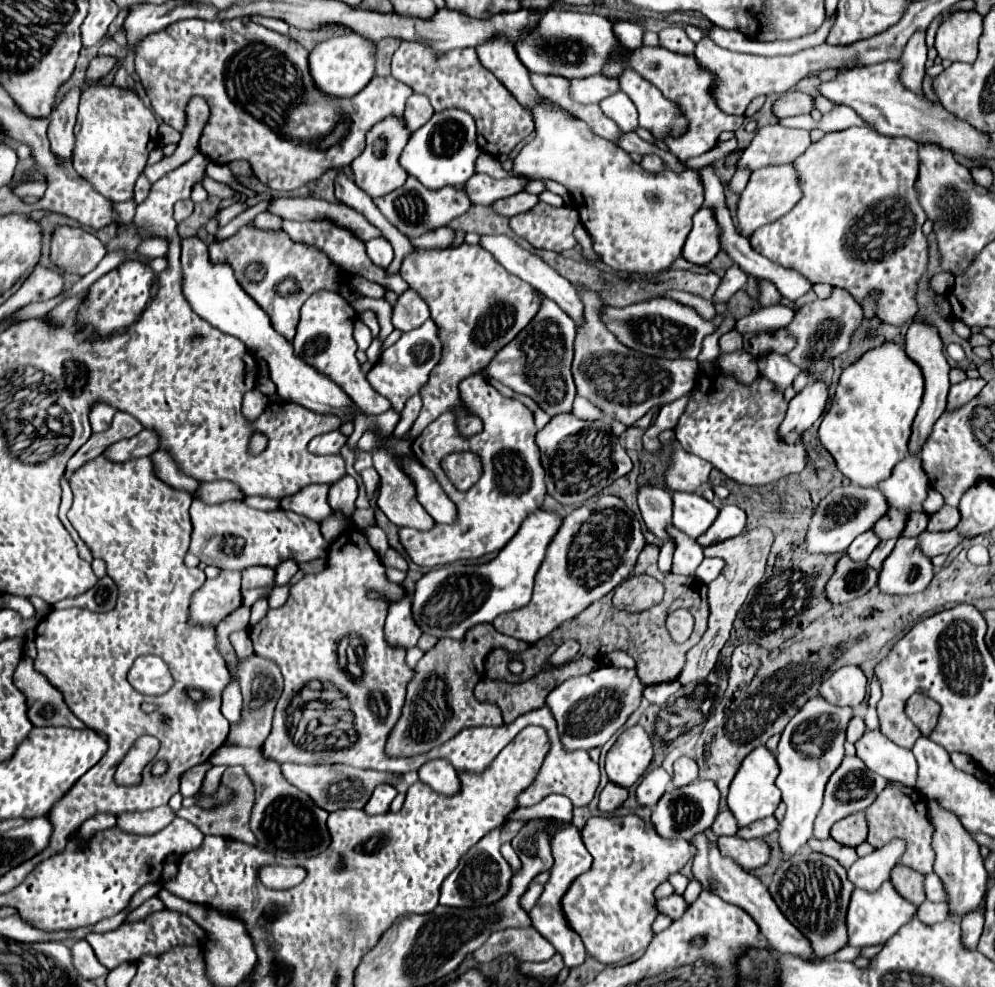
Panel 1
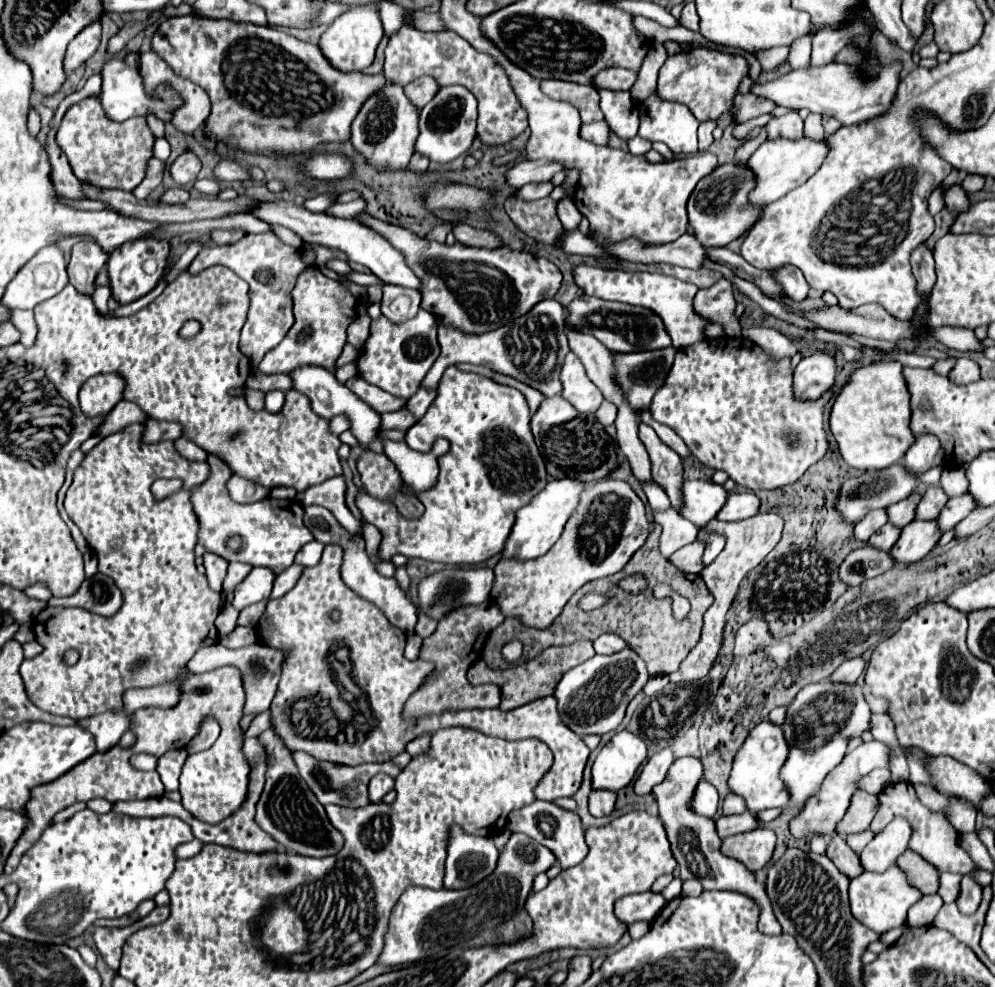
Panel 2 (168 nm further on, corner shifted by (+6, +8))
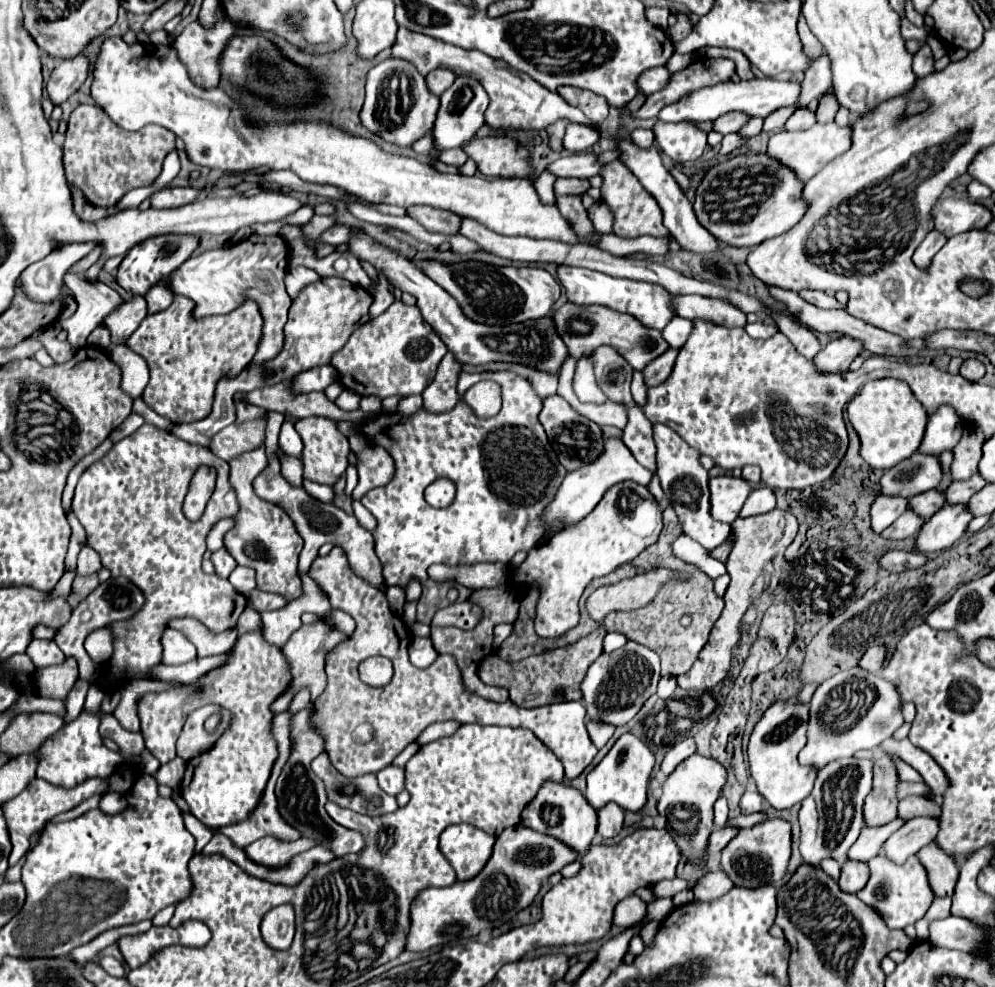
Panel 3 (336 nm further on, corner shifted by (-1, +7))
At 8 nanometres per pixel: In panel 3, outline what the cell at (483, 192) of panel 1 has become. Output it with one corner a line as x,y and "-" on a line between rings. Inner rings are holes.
569,154
551,162
547,170
557,178
591,178
599,174
601,164
595,154

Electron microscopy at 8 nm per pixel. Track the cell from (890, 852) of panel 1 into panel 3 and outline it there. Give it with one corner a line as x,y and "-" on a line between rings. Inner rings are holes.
911,818
895,834
889,836
889,840
881,846
879,854
901,866
909,856
917,854
923,846
931,844
937,836
937,830
939,822
935,818

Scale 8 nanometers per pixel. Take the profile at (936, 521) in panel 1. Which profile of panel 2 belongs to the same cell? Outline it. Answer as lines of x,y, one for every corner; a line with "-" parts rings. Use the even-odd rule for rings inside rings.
964,493
962,497
952,497
936,521
940,523
940,529
942,529
942,531
950,531
950,529
954,529
964,517
968,517
968,513
974,511
976,507
978,507
978,505
976,505
976,499
972,497
972,493

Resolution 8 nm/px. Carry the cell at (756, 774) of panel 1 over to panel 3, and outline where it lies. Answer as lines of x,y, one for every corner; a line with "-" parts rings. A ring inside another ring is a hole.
775,702
763,718
757,722
751,738
749,738
749,768
751,778
755,780
757,792
777,810
785,810
803,802
809,792
813,790
813,780
817,770
805,768
797,762
799,750
807,742
807,704
789,704
789,702

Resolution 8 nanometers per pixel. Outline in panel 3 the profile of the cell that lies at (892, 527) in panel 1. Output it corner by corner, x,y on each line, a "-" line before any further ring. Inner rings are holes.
927,490
909,500
909,508
923,520
931,518
939,508
943,508
943,504
945,504
945,498
939,490

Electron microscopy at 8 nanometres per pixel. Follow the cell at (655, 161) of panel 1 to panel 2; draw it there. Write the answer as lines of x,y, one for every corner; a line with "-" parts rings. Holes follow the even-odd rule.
632,137
630,141
628,141
628,149
630,149
630,153
632,155
644,155
646,151
650,151
652,149
652,143
648,141
648,139
642,139
642,137

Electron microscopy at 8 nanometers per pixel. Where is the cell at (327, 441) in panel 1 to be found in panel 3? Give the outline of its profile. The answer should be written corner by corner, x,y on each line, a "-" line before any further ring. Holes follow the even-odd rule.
343,390
343,394
335,400
335,404
345,410
345,412
351,412
351,410
359,410
359,402
361,402
361,396
351,392
351,390

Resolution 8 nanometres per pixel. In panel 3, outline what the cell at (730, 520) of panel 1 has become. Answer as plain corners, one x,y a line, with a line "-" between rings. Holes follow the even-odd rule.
755,488
751,490
749,498
745,500
739,516
741,518
749,518
749,516
757,516
757,514
765,514
769,510
775,508
775,494
771,488

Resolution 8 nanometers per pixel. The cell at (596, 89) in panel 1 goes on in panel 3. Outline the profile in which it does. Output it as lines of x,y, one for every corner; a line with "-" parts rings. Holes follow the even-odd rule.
659,66
659,68
649,68
639,76
637,88
643,94
653,94
653,92
661,90
667,82
669,82
669,70
665,66

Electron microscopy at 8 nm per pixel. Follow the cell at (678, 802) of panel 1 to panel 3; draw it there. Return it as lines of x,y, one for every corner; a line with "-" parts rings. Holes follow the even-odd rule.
719,796
719,800
715,802
715,828
727,824
727,812
729,812
727,800
725,800
725,796

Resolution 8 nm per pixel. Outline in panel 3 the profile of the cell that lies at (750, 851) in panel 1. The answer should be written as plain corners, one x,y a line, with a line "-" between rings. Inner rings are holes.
765,820
753,828
741,830
723,850
721,868
737,884
745,888
759,888
769,882
779,882
787,872
787,862
791,856
791,826
785,820
-
741,862
751,862
755,870
737,870

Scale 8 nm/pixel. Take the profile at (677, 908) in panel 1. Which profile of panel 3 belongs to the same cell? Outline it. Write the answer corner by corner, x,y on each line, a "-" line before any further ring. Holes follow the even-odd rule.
627,896
623,898
617,906
615,906
615,916
613,916
613,924
627,930
633,928
637,924
641,924
647,916
647,904
639,898
639,896

